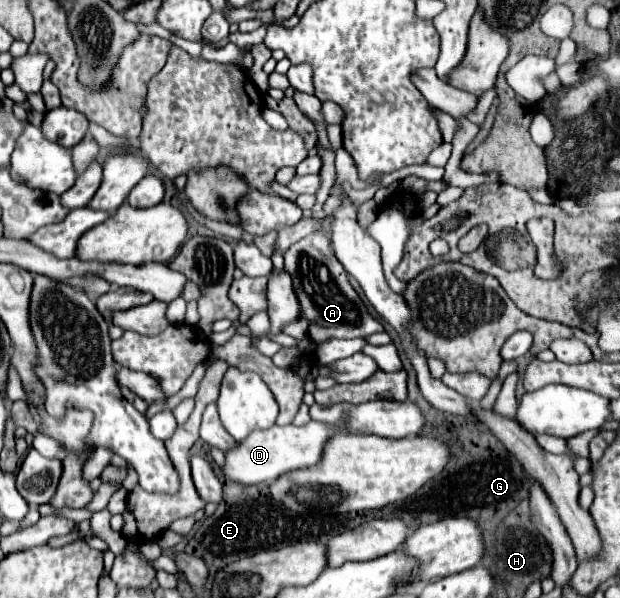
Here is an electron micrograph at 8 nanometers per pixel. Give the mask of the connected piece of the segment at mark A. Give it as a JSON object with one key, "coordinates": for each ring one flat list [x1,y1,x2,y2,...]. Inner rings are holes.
{"coordinates":[[320,231,300,239,288,249,288,253,284,255,284,271,292,277,294,293,300,301,302,315,310,321,308,333,316,343,328,341,332,337,352,339,384,331,384,327,366,311,364,303,352,289,348,275,344,273,344,267,334,257,328,239]]}

